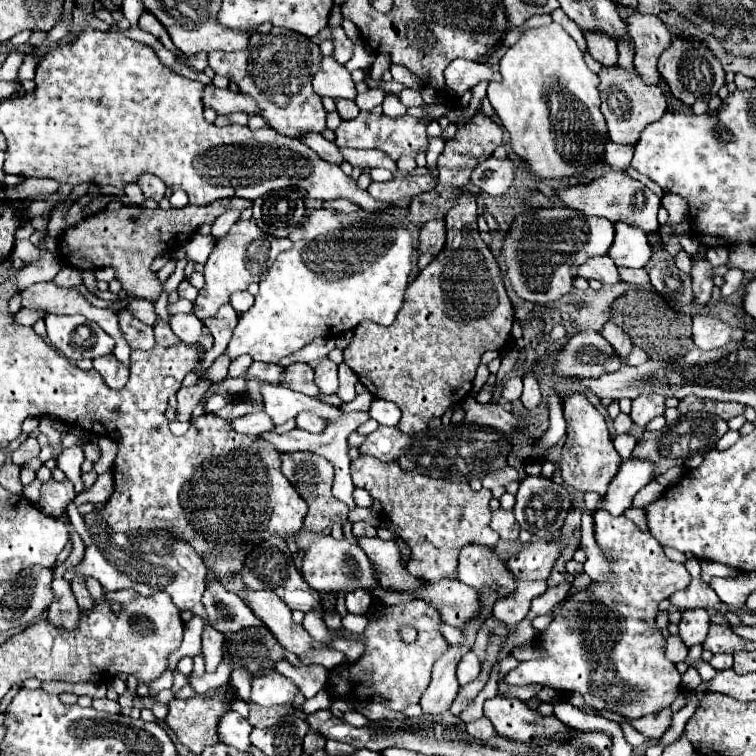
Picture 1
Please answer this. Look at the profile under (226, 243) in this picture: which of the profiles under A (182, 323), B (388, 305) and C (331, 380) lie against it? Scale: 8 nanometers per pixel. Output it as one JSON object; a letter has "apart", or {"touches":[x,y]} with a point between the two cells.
{"A":{"touches":[197,317]},"B":{"touches":[274,261]},"C":"apart"}

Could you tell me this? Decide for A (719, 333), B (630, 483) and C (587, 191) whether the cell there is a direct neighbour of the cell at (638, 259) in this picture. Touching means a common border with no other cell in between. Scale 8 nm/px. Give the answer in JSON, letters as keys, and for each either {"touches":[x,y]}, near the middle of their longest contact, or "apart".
{"A":"apart","B":"apart","C":{"touches":[632,225]}}

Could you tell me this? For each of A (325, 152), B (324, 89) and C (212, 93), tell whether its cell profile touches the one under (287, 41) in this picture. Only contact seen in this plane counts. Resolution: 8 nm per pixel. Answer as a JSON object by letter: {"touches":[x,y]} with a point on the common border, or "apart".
{"A":{"touches":[310,132]},"B":{"touches":[313,78]},"C":{"touches":[252,98]}}

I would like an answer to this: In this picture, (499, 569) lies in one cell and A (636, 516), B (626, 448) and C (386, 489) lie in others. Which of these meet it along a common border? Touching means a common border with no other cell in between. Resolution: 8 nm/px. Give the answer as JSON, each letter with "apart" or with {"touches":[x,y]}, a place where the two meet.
{"A":"apart","B":"apart","C":{"touches":[468,545]}}

